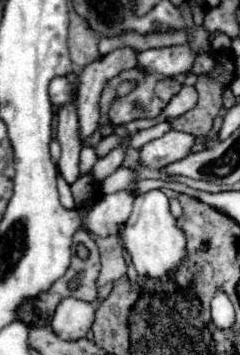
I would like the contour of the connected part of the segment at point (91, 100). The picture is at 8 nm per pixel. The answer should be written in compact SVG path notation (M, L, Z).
M119 47L83 67L77 85L81 137L89 137L99 127L99 95L105 83L133 67L137 67L137 51L131 47Z

